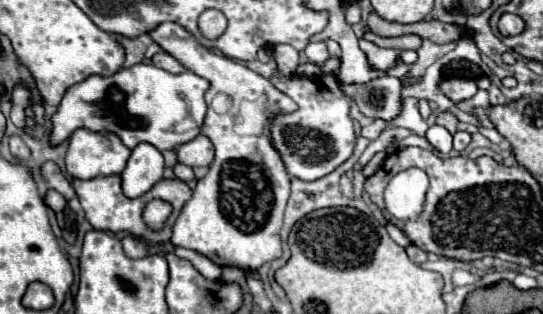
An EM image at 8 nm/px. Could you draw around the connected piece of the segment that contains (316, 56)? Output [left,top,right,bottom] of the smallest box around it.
[306,42,326,64]

